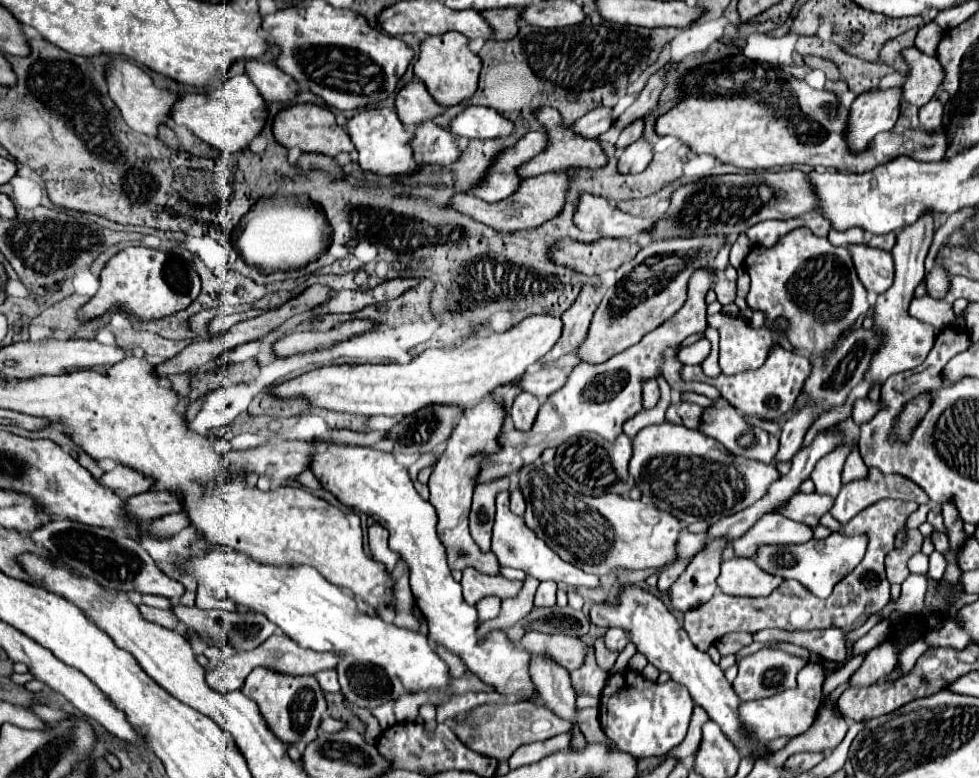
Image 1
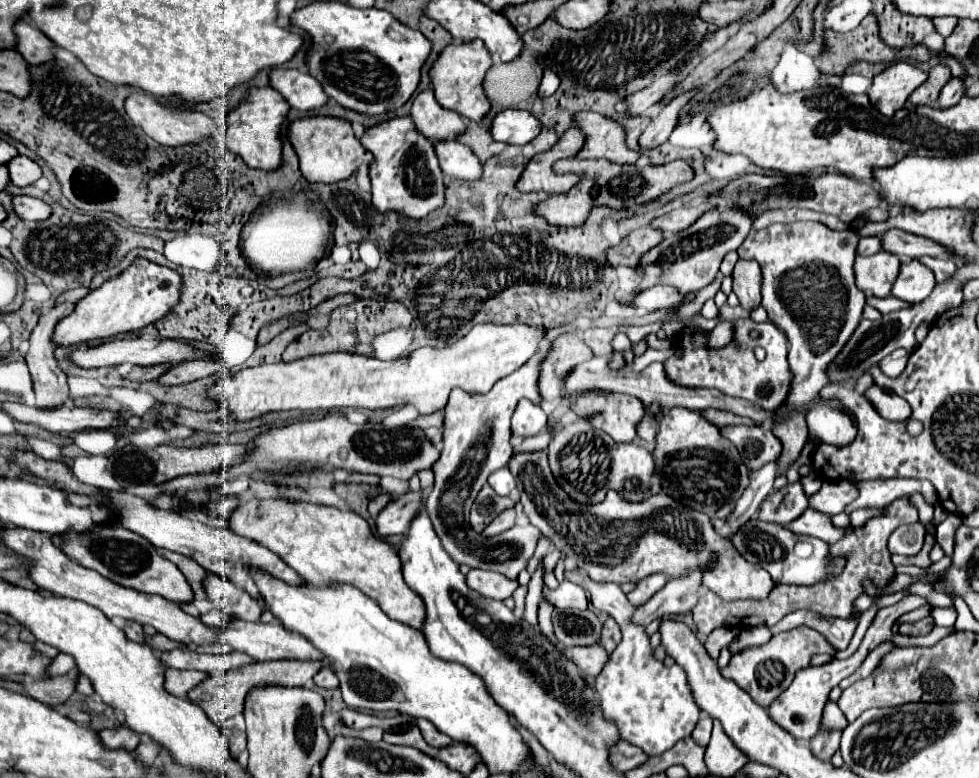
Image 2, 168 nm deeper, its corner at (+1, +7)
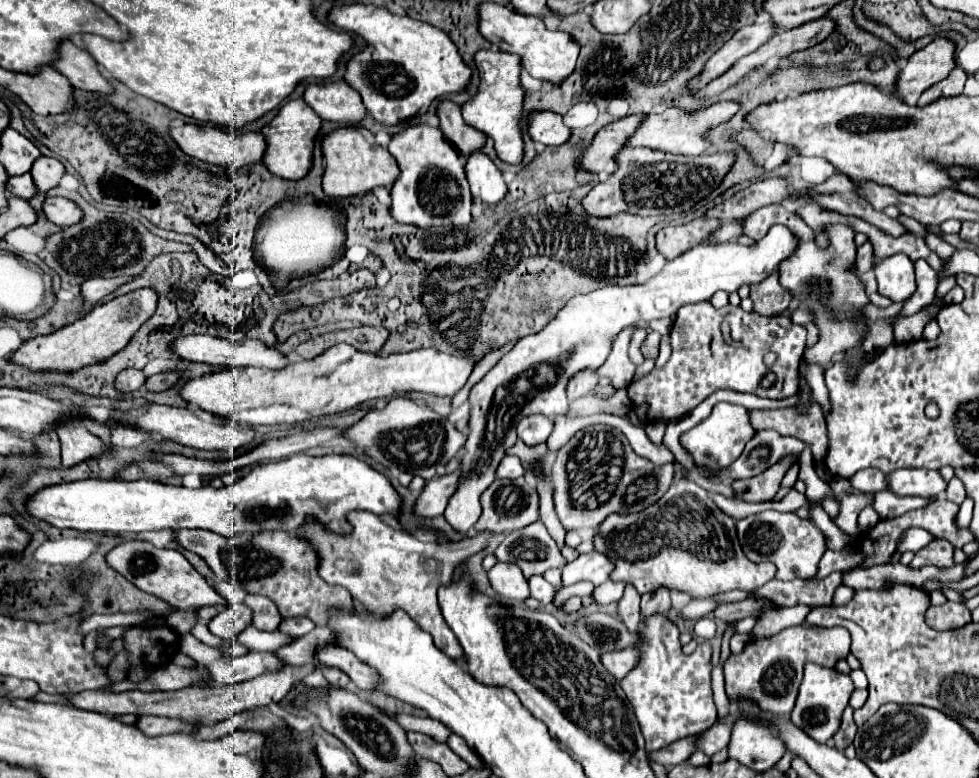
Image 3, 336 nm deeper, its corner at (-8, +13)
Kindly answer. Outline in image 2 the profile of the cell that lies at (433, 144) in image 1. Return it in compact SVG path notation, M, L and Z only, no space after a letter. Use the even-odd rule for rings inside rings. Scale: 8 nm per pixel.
M452 138L446 140L434 140L434 150L440 162L440 168L450 176L450 178L462 178L462 180L476 180L480 178L482 164L474 152Z

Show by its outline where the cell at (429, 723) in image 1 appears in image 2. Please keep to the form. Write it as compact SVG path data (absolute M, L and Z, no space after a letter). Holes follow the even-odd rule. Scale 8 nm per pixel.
M418 718L416 724L418 724L418 728L420 728L424 740L426 740L430 746L448 746L448 744L452 742L452 738L446 736L446 734L442 734L430 720L426 720L426 718Z

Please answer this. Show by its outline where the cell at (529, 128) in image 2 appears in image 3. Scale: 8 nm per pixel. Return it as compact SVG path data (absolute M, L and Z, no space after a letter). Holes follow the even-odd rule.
M555 112L531 114L529 134L537 144L545 146L561 146L571 138L571 130L563 124L563 116Z

